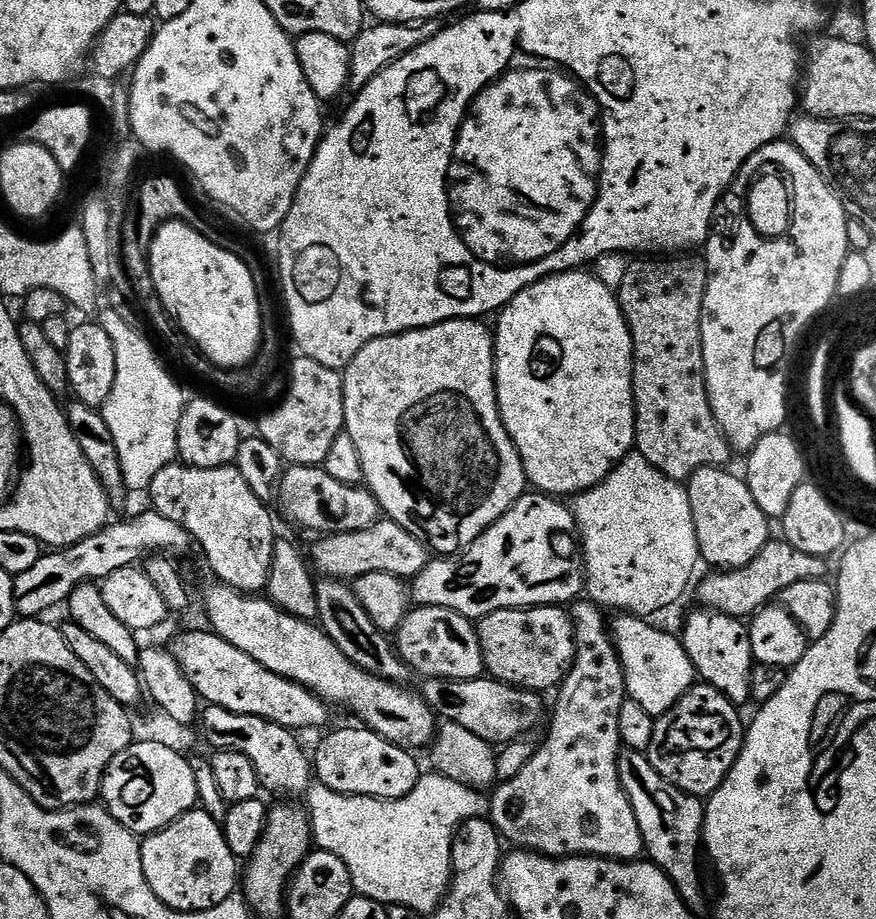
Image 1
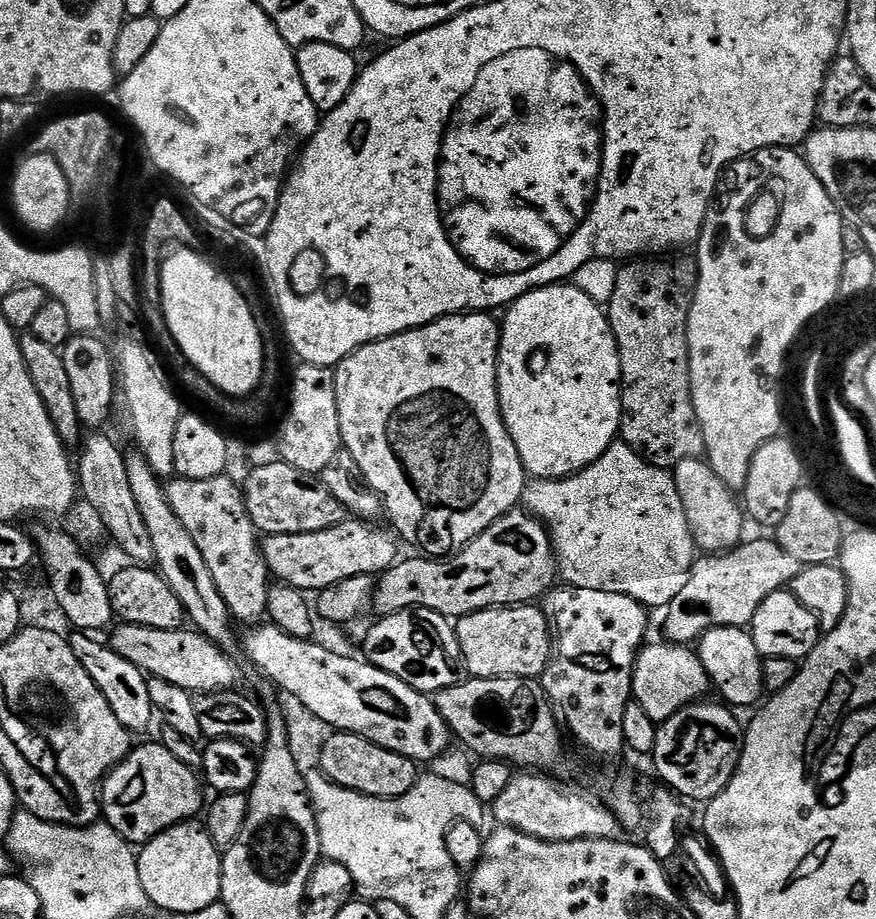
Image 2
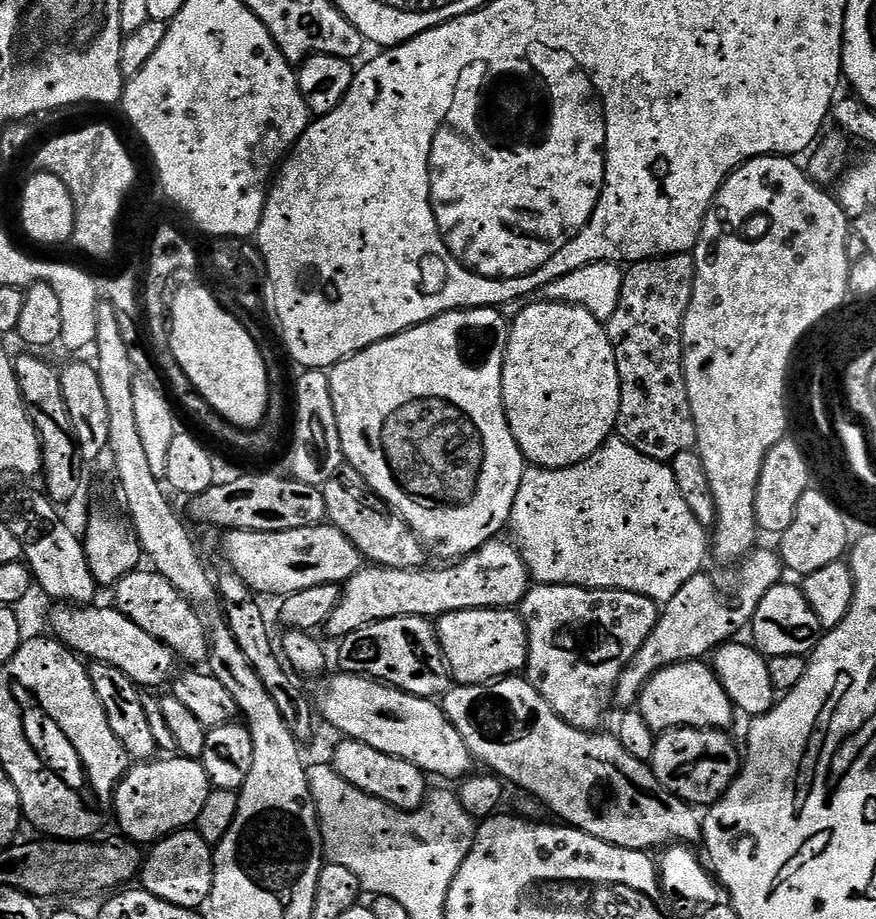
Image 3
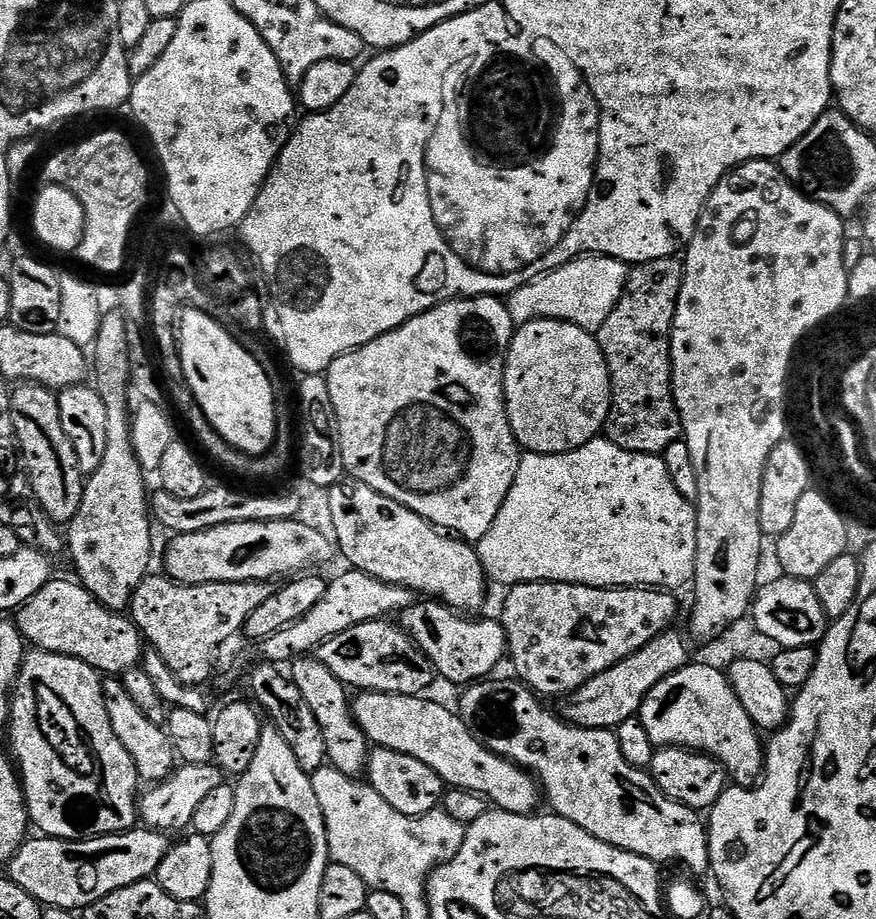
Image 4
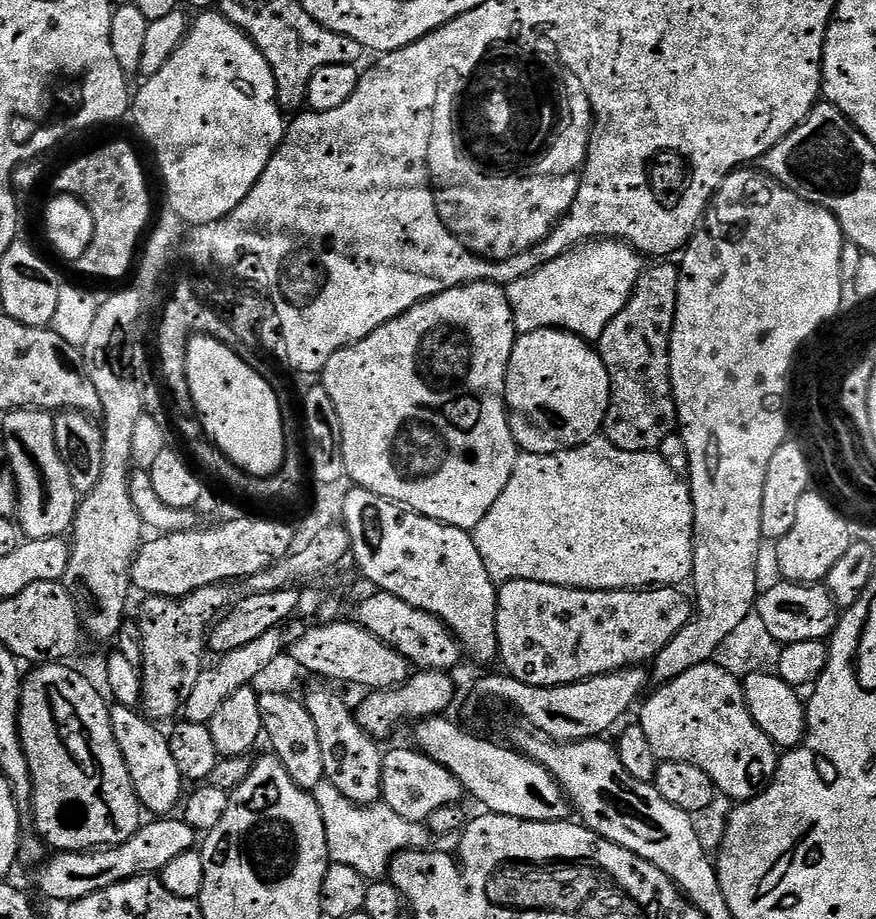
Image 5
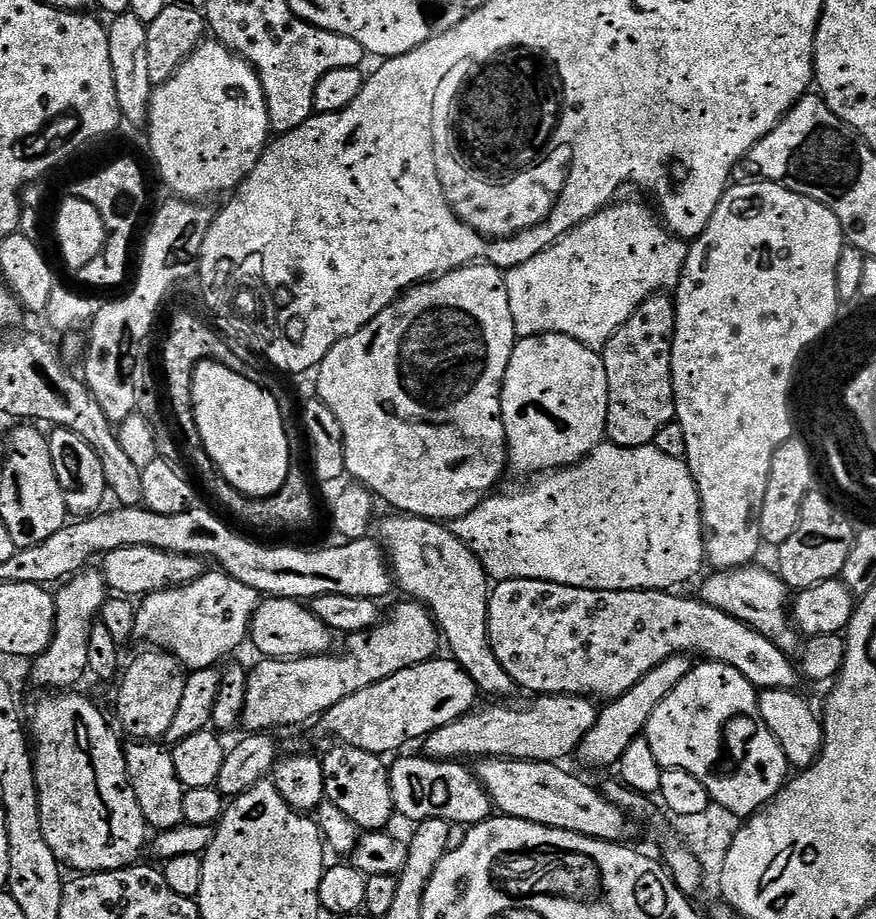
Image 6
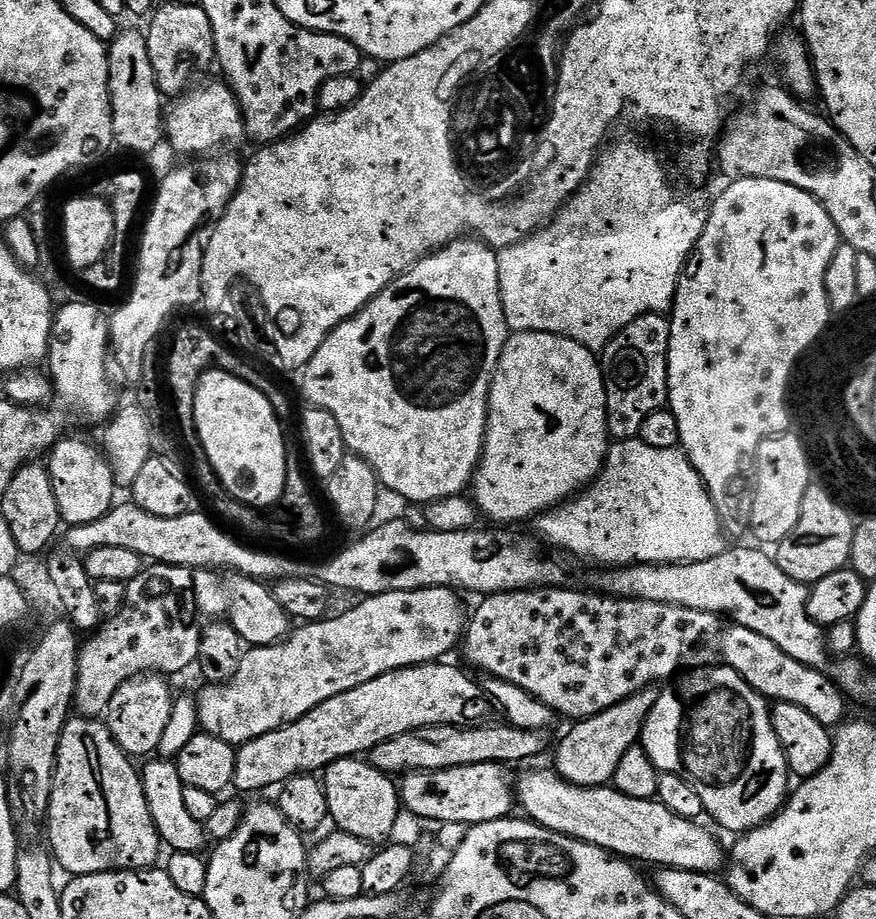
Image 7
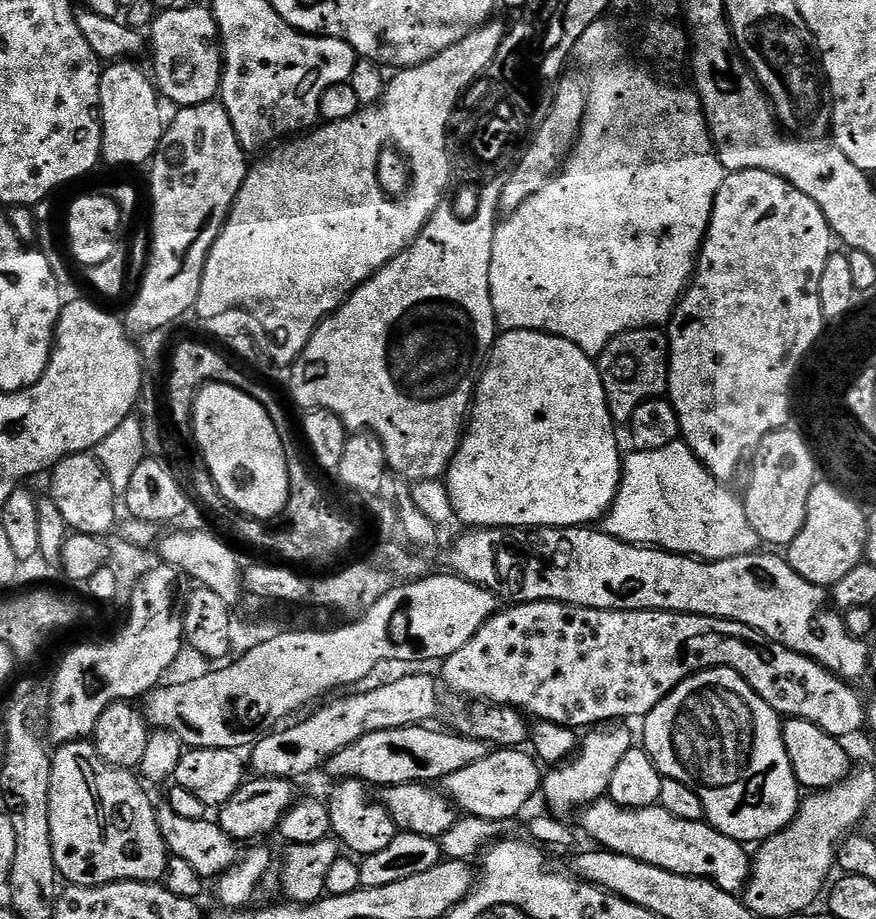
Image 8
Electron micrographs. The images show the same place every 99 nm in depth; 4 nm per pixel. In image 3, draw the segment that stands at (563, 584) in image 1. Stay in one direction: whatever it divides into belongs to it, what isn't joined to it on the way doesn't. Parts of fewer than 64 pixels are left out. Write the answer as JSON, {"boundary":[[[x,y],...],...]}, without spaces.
{"boundary":[[[504,538],[488,541],[476,552],[463,557],[459,562],[452,562],[449,568],[381,568],[364,566],[343,585],[342,595],[334,614],[330,614],[326,632],[335,638],[349,636],[354,630],[362,630],[374,622],[403,616],[426,616],[439,618],[447,612],[470,610],[471,608],[506,608],[519,605],[528,593],[530,573],[520,557],[520,549],[515,543],[507,544]]]}

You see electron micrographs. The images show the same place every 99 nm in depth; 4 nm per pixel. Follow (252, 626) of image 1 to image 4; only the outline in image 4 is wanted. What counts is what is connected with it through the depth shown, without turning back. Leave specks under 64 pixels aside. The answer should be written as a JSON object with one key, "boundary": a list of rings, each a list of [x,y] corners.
{"boundary":[[[361,691],[360,697],[352,700],[352,713],[356,716],[356,724],[368,737],[375,747],[389,748],[402,754],[410,754],[410,758],[418,758],[418,762],[426,762],[434,774],[443,778],[445,785],[453,788],[461,788],[467,792],[477,792],[488,801],[489,805],[495,806],[502,812],[513,812],[527,816],[535,813],[536,808],[542,804],[542,789],[534,779],[533,773],[524,771],[512,761],[494,754],[470,730],[464,725],[455,711],[443,708],[432,700],[424,700],[423,695],[419,696],[395,696],[389,692],[366,692]]]}

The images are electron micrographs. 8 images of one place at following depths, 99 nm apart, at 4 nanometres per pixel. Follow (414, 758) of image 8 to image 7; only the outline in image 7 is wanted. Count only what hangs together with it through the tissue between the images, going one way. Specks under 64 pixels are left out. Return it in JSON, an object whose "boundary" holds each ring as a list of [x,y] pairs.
{"boundary":[[[496,722],[491,727],[459,728],[438,725],[404,733],[400,737],[382,742],[370,752],[370,762],[378,770],[389,774],[409,772],[437,772],[458,766],[475,764],[502,764],[513,766],[523,760],[532,760],[544,748],[545,737],[539,732],[518,730],[507,722]]]}

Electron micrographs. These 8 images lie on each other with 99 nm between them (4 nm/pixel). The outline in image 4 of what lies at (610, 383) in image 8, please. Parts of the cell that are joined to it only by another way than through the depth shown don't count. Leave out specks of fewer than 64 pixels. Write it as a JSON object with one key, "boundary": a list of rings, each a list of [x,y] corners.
{"boundary":[[[667,256],[666,258],[658,258],[654,262],[635,265],[628,273],[628,281],[624,287],[622,298],[614,306],[614,310],[610,310],[606,322],[602,322],[600,329],[594,333],[596,340],[600,343],[602,354],[606,358],[606,366],[612,383],[612,405],[610,406],[610,414],[606,425],[606,438],[610,442],[614,442],[614,446],[622,446],[622,450],[641,452],[651,456],[662,454],[666,450],[666,446],[670,446],[670,442],[681,439],[684,431],[684,424],[680,421],[680,411],[676,405],[674,390],[672,389],[672,327],[674,326],[674,314],[678,306],[678,294],[682,294],[683,281],[684,262],[683,259],[676,256]]]}

